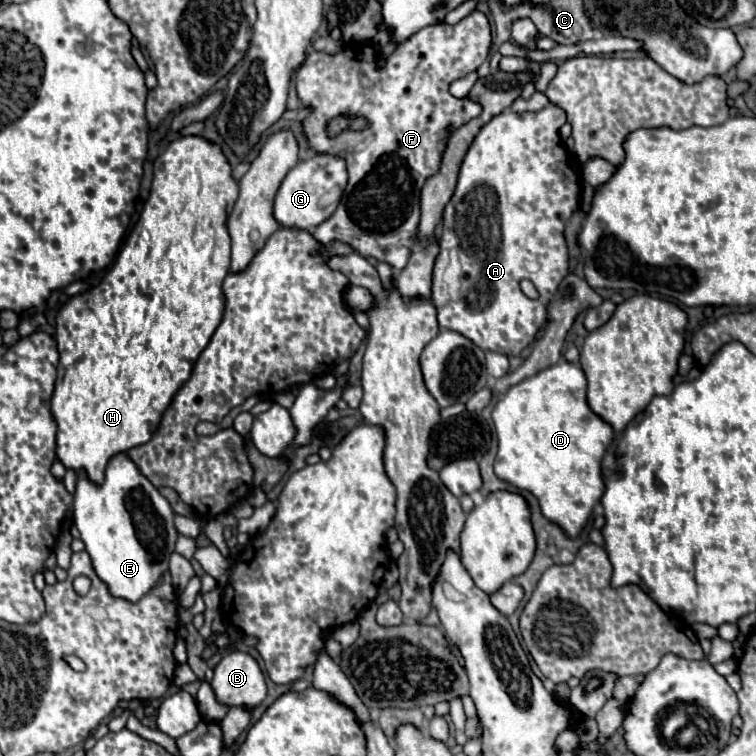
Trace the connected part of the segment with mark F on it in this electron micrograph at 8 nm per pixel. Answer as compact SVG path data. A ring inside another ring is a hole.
M473 11L457 25L437 23L417 31L411 39L397 45L397 51L391 53L385 67L377 67L375 63L377 49L369 41L345 43L343 51L337 55L327 55L321 51L313 51L311 55L307 55L295 77L299 101L303 107L311 111L303 119L303 131L307 135L309 147L317 155L337 155L345 159L349 173L349 181L337 211L325 223L313 229L313 237L321 245L331 245L335 241L347 243L355 251L359 251L361 257L375 257L377 261L383 261L397 271L405 267L417 241L421 187L427 177L439 171L441 153L449 131L461 127L463 123L481 113L479 103L473 103L469 99L455 99L449 93L449 83L475 71L487 59L489 47L491 47L489 21L481 11ZM341 113L355 113L367 117L369 129L343 133L335 139L325 137L325 121Z

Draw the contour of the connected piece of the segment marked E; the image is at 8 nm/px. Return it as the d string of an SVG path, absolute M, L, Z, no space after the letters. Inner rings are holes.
M115 455L105 471L105 483L95 487L83 473L77 475L77 491L73 497L73 523L81 533L81 541L91 557L93 569L97 577L109 587L113 597L125 599L129 603L137 603L145 597L153 587L161 585L161 577L169 571L169 557L175 553L177 529L175 529L175 513L165 497L151 485L147 477L143 477L137 465L125 455Z

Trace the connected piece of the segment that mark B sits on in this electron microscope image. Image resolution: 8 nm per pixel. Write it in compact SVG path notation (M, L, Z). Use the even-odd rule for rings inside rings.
M241 651L225 655L215 665L211 687L221 705L245 707L245 711L253 711L267 697L265 675L257 661Z

